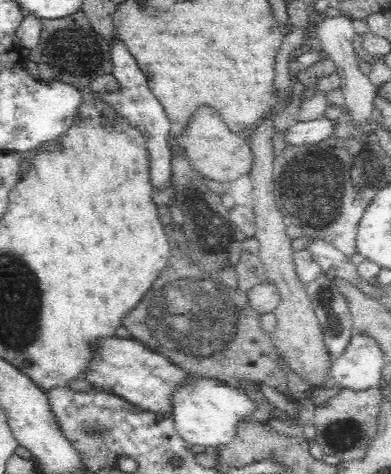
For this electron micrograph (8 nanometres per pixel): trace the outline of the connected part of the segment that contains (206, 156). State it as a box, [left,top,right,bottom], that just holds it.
[181,106,252,184]

